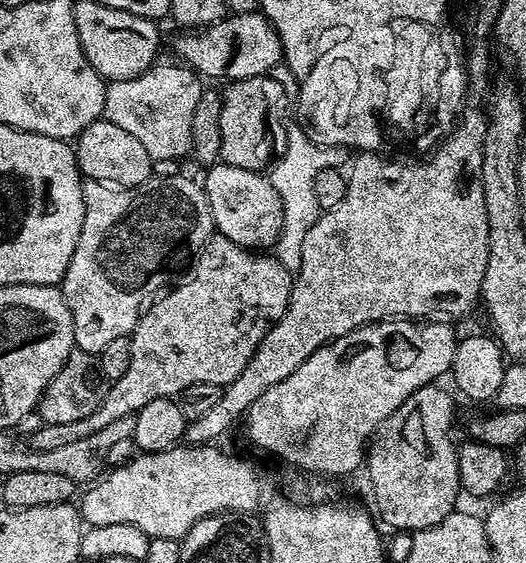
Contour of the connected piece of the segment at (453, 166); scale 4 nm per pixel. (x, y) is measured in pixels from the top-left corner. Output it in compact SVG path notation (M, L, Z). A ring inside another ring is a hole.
M468 105L462 111L457 125L446 139L439 143L437 149L430 155L432 158L428 162L394 162L391 158L382 158L379 152L359 152L354 155L347 174L345 200L341 200L341 204L337 204L332 210L322 211L319 219L313 224L313 228L309 228L309 232L305 236L305 244L301 244L301 268L294 271L286 312L281 316L281 320L275 324L275 327L263 337L257 352L253 352L249 364L245 364L241 376L237 376L237 380L233 380L223 387L223 395L221 400L217 400L217 405L210 412L204 412L203 415L188 421L185 438L190 445L202 446L218 443L220 441L218 438L238 418L240 421L246 415L247 409L254 404L257 396L261 396L261 392L269 392L269 388L273 388L273 384L281 384L281 380L285 380L285 376L297 372L297 368L301 368L301 364L305 364L305 360L309 360L309 356L313 352L317 352L317 348L329 344L334 338L345 336L362 326L370 326L373 322L385 322L396 318L456 320L455 318L461 317L462 314L469 313L474 308L475 302L477 306L483 292L485 264L489 260L489 216L485 216L485 188L481 184L481 156L485 144L485 132L487 131L487 115L480 107L478 110L477 107L470 106Z

